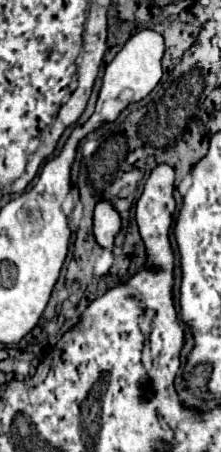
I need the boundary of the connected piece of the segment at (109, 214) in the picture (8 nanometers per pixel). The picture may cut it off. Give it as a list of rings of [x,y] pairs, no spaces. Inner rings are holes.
[[[100,200],[96,204],[96,210],[94,210],[94,236],[96,236],[96,242],[102,248],[112,250],[114,236],[116,236],[118,230],[120,230],[120,214],[112,208],[110,202]]]

